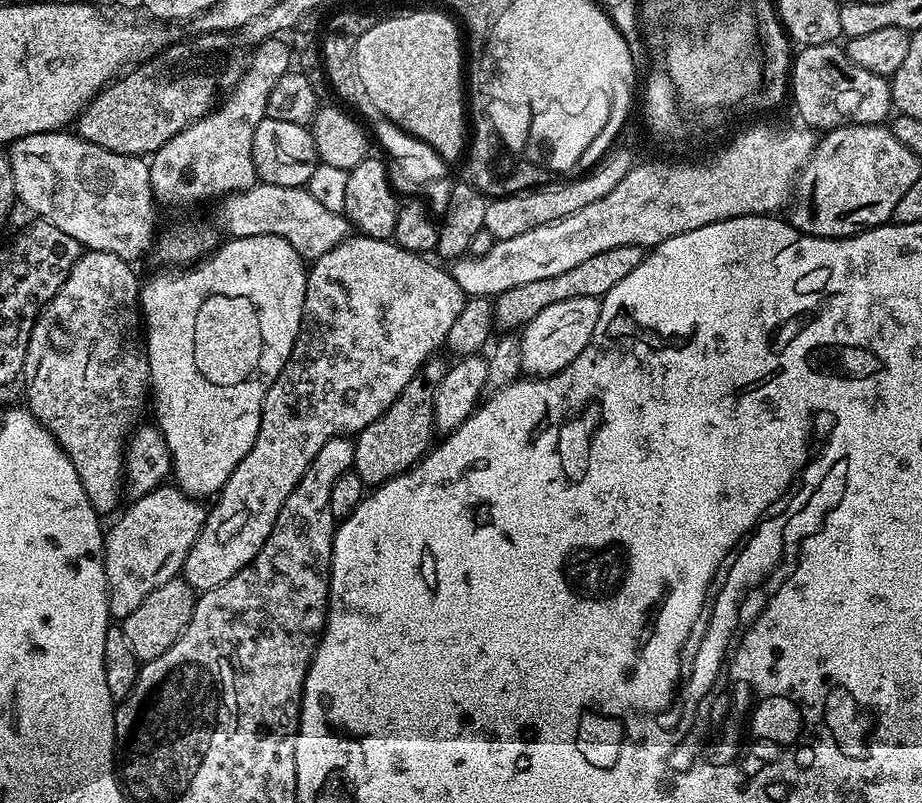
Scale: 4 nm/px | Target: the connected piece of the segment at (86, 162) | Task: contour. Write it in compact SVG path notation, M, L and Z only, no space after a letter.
M68 130L30 134L29 136L23 136L17 140L13 140L10 147L7 149L6 155L10 162L10 170L14 174L17 201L19 201L21 205L24 203L25 206L33 212L31 214L33 217L50 222L54 226L58 226L58 230L63 230L64 233L70 234L70 238L74 238L80 243L81 249L118 254L118 258L122 258L129 262L136 262L136 259L138 259L151 244L153 247L154 236L152 240L152 231L156 228L156 208L158 209L158 201L152 194L152 187L150 186L150 170L148 169L149 161L147 159L139 156L114 154L110 150L106 150L102 146L98 146L89 140L84 140L79 134L73 134Z

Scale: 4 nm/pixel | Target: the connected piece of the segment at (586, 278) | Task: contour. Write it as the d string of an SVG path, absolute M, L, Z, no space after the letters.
M638 244L630 246L614 246L614 250L602 250L602 254L594 254L594 258L586 258L579 266L563 274L554 274L554 278L538 278L538 282L526 282L526 286L514 286L514 290L506 290L501 296L495 297L492 306L492 319L497 329L520 330L529 324L538 313L546 310L546 306L554 306L554 302L566 302L566 298L586 298L594 296L602 298L626 274L631 274L638 262L642 262L646 255L645 249Z

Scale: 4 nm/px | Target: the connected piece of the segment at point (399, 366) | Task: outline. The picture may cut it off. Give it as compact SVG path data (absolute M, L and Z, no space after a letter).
M354 234L311 261L300 333L286 366L282 366L266 394L258 438L254 438L250 454L234 466L234 474L215 497L216 505L207 509L202 530L194 546L190 546L190 554L186 554L182 578L197 593L222 586L258 555L274 530L282 502L286 502L290 490L298 486L302 474L306 474L310 462L330 438L352 438L370 426L402 394L406 382L439 353L439 348L445 347L450 326L462 314L466 297L447 267L439 268L428 260L431 259L427 255L406 250L392 240Z

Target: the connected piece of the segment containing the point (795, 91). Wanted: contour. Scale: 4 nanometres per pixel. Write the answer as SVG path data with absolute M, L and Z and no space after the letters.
M839 43L809 44L795 53L790 67L790 104L813 130L831 130L851 124L884 124L892 107L889 77L879 76L850 62Z

